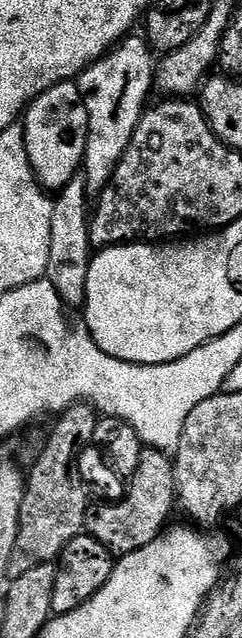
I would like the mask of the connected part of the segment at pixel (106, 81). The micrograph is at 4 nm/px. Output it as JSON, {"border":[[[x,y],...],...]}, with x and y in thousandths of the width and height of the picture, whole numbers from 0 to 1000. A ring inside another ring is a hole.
{"border":[[[566,52],[504,61],[426,91],[318,119],[310,143],[360,171],[368,197],[351,216],[343,279],[376,312],[417,306],[459,284],[508,240],[525,240],[525,227],[541,227],[541,215],[620,160],[616,141],[628,144],[636,136],[640,86],[612,66]]]}

